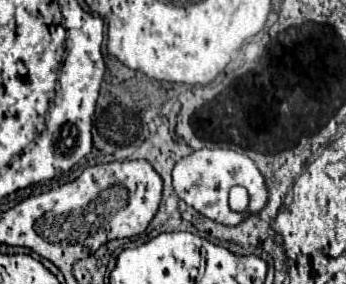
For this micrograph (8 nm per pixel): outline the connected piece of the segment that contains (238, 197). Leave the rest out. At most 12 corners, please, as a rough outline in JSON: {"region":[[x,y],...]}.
{"region":[[233,186],[229,192],[229,208],[245,210],[245,190]]}

